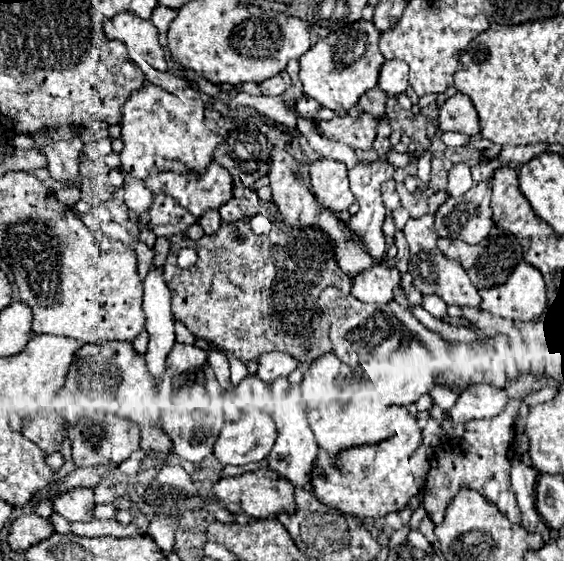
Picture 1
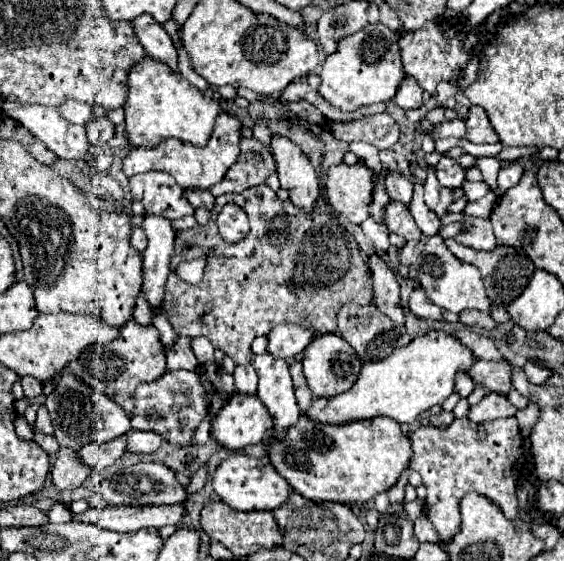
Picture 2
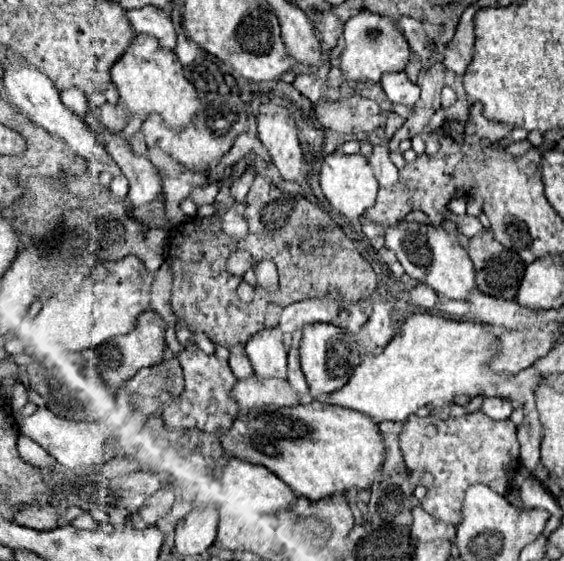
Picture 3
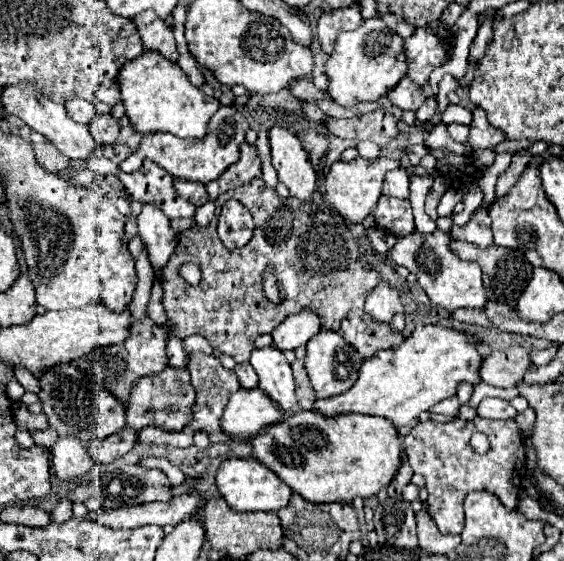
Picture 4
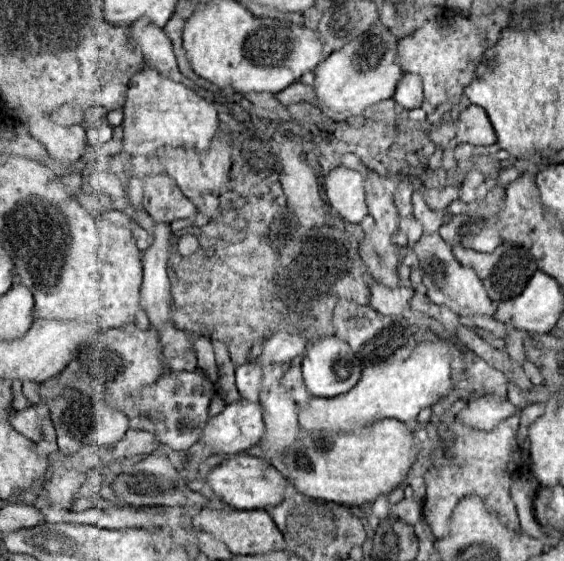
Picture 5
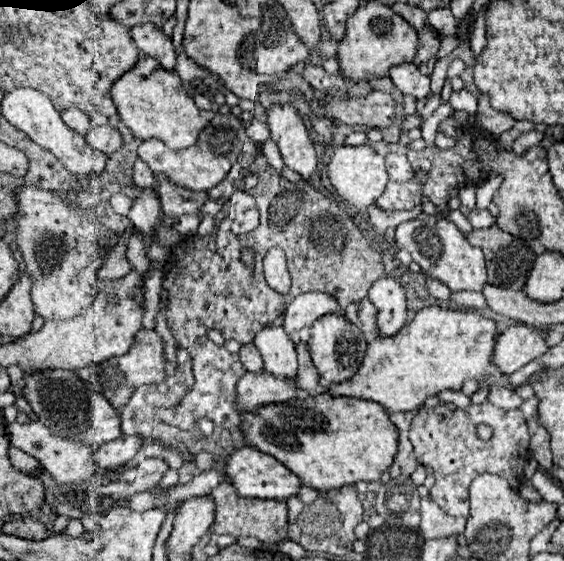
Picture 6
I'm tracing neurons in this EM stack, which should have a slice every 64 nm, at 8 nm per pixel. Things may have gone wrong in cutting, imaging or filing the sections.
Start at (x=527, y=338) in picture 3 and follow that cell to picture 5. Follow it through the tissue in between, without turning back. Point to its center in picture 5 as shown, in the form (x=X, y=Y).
(x=483, y=380)

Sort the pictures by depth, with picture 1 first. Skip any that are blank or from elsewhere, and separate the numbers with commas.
1, 5, 2, 4, 6, 3

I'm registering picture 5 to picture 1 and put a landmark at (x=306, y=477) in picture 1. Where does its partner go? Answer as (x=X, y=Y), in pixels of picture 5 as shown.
(x=291, y=466)

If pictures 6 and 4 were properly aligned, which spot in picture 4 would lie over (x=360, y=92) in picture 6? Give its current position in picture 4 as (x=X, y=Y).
(x=356, y=105)

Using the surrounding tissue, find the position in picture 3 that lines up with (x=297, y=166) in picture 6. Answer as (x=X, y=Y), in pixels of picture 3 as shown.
(x=288, y=175)

